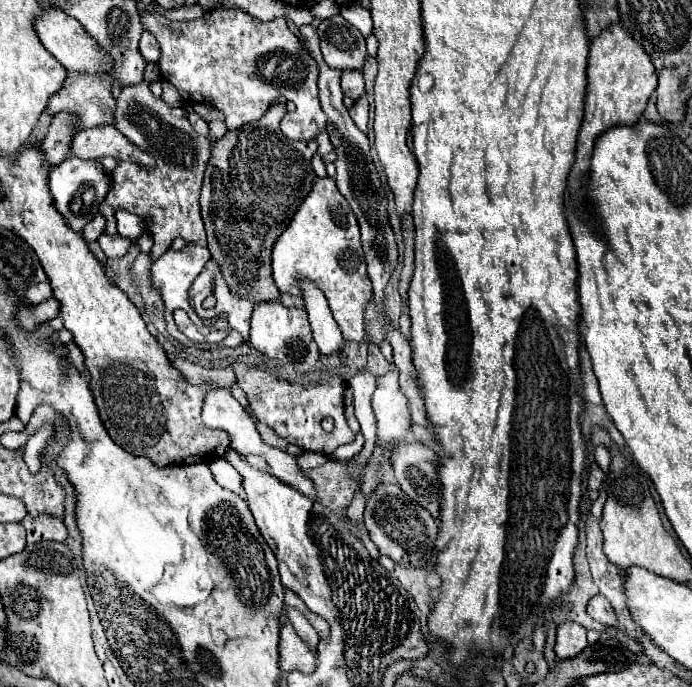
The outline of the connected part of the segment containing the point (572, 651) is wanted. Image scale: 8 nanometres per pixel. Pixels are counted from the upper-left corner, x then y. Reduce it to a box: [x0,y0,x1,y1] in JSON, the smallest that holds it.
[555,624,587,660]

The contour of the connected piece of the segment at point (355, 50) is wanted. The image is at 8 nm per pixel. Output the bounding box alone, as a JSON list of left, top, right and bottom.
[317,16,367,70]

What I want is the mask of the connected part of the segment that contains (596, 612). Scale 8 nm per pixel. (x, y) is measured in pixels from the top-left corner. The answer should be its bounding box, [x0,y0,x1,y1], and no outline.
[587,594,615,626]

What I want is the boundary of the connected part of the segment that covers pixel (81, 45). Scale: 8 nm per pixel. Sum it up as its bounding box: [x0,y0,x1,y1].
[35,8,111,74]

